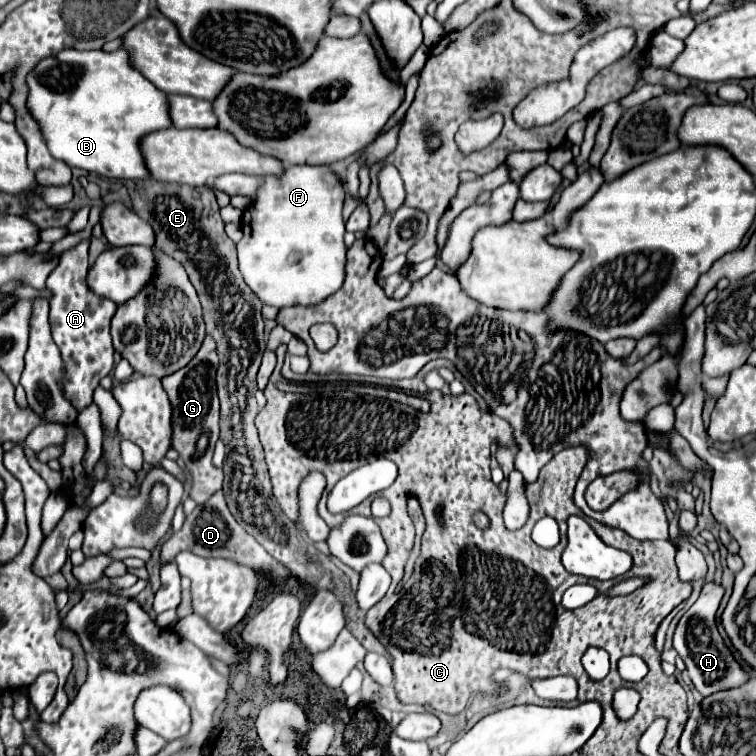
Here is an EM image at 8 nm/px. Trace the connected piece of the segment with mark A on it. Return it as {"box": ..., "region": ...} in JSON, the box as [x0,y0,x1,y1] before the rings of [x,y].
{"box":[46,239,116,411],"region":[[[90,239],[80,241],[76,247],[66,249],[60,255],[60,265],[48,275],[46,287],[54,293],[50,299],[50,325],[54,343],[60,347],[64,357],[64,395],[68,401],[82,411],[92,403],[92,393],[98,387],[100,379],[106,377],[114,367],[114,347],[110,339],[110,319],[116,311],[116,303],[106,297],[96,297],[88,289],[88,245]]]}

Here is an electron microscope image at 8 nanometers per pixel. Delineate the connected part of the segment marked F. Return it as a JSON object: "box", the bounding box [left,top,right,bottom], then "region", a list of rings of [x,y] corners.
{"box":[238,165,346,309],"region":[[[290,165],[280,177],[266,177],[256,199],[242,215],[244,237],[238,241],[238,261],[246,285],[264,305],[276,309],[290,305],[316,305],[344,283],[346,245],[342,205],[346,197],[344,179],[328,165]]]}

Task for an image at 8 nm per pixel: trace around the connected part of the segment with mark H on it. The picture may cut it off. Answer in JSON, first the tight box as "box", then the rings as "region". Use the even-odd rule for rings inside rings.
{"box":[674,583,748,697],"region":[[[706,583],[702,587],[700,597],[696,603],[682,615],[676,631],[674,631],[674,649],[686,663],[686,671],[690,675],[690,681],[694,687],[706,697],[722,689],[732,689],[748,681],[748,673],[736,663],[732,657],[730,647],[724,643],[722,635],[718,633],[718,621],[716,621],[716,611],[720,605],[720,599],[724,595],[722,585],[716,583]]]}

